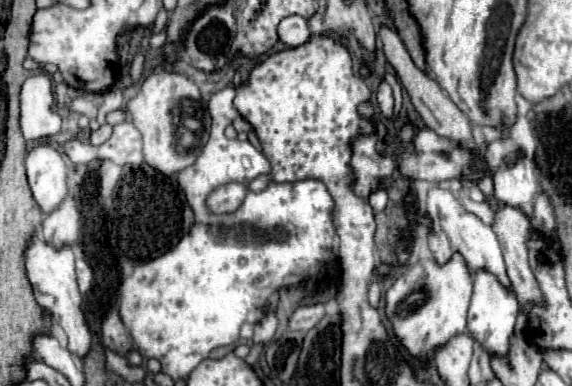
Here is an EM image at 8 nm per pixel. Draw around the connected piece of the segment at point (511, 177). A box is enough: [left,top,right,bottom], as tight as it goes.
[494,158,538,218]

